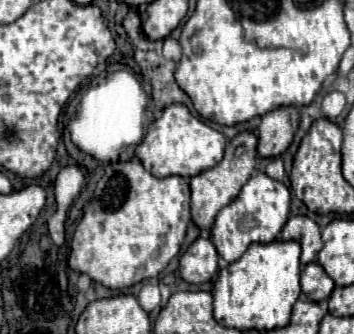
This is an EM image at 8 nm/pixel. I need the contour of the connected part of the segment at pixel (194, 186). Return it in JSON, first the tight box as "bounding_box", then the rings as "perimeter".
{"bounding_box":[190,131,258,231],"perimeter":[[[244,131],[244,133],[236,135],[232,141],[228,141],[224,159],[216,167],[190,179],[192,221],[196,223],[196,227],[200,231],[208,231],[214,225],[218,211],[222,207],[226,207],[228,203],[232,203],[232,199],[236,199],[236,195],[240,193],[240,187],[244,187],[244,183],[252,177],[252,171],[256,165],[256,145],[258,145],[258,139],[254,133]]]}

